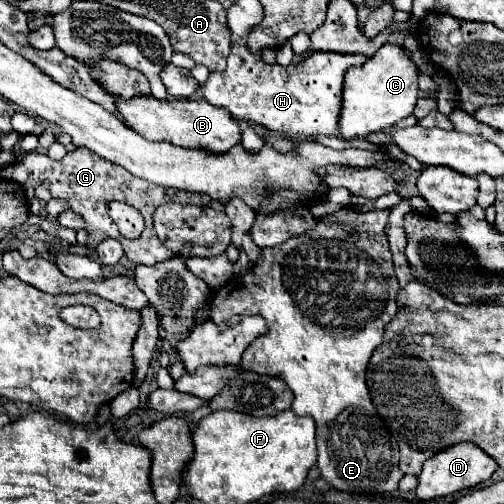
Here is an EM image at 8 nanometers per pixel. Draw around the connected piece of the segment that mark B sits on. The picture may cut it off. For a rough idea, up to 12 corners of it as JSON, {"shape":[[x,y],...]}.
{"shape":[[113,95],[149,141],[225,153],[239,123],[207,101]]}

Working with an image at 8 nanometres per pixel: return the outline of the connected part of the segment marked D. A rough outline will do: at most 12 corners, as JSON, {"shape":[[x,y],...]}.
{"shape":[[473,443],[425,461],[415,493],[447,497],[489,479],[497,463]]}

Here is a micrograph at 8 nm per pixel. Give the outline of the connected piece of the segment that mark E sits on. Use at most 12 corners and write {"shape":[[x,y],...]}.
{"shape":[[391,209],[317,221],[213,293],[261,315],[339,491],[395,491],[367,363],[395,317]]}

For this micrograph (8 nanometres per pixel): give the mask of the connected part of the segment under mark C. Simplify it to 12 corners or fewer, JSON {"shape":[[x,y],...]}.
{"shape":[[385,43],[343,79],[339,133],[409,117],[417,67]]}

